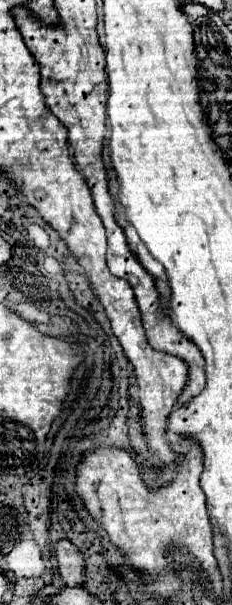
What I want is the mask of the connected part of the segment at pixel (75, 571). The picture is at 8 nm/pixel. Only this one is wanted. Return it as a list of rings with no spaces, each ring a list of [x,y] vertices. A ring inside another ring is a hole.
[[[60,539],[60,541],[54,543],[54,557],[56,557],[56,563],[58,563],[60,579],[68,587],[84,583],[84,559],[82,559],[82,553],[68,539]]]

